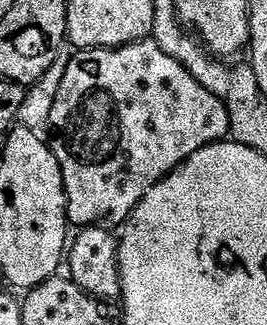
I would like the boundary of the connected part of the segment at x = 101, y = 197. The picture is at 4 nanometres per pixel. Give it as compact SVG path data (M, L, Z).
M153 38L139 40L135 44L126 44L124 48L89 48L76 51L72 55L64 78L61 79L60 90L57 92L56 101L53 102L51 109L49 124L51 128L55 127L56 132L53 147L55 157L59 159L67 195L67 219L74 227L76 224L76 229L79 230L96 226L126 224L135 207L141 202L141 198L145 198L145 194L149 194L149 190L153 190L153 186L157 186L157 182L170 176L171 171L177 165L184 164L197 150L210 144L226 141L231 131L231 119L225 102L221 102L221 98L217 98L217 94L209 94L209 90L205 90L201 86L201 82L197 82L197 78L193 78L193 74L189 74L185 65L177 62L177 58L169 58L169 54L165 54L165 50L161 50L161 46Z

